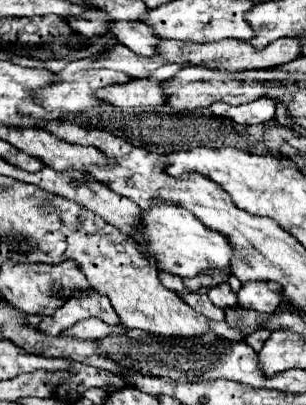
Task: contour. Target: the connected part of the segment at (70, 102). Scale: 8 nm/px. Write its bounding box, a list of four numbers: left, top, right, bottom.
[33,53,131,113]

